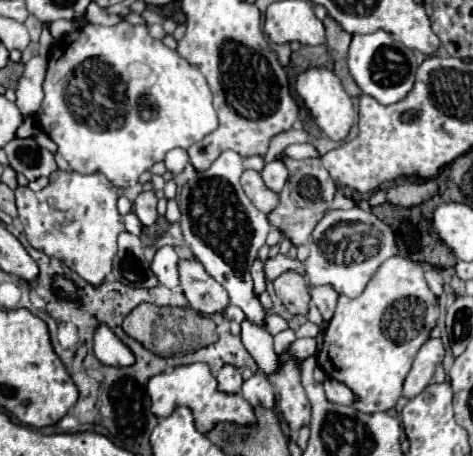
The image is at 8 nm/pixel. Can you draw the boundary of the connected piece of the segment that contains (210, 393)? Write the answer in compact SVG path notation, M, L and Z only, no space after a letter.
M192 363L180 365L170 373L160 373L148 381L148 395L152 399L152 413L156 417L168 417L176 407L190 407L194 411L196 429L200 433L208 433L218 423L236 423L236 425L250 425L254 421L254 409L242 395L228 395L218 391L216 379L210 373L206 363Z

